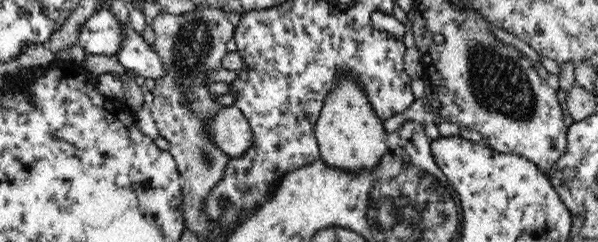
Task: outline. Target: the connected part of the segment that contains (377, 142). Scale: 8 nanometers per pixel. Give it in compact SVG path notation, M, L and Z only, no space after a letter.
M342 74L336 80L337 84L331 89L325 99L320 117L315 127L315 137L319 147L319 159L326 166L341 168L348 172L374 170L387 150L388 133L384 122L378 119L366 93L349 74Z

